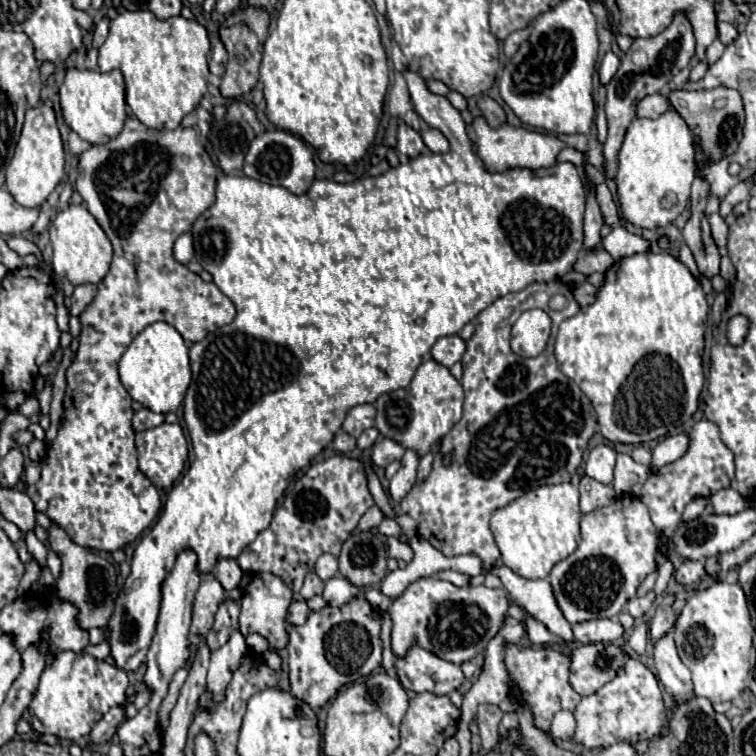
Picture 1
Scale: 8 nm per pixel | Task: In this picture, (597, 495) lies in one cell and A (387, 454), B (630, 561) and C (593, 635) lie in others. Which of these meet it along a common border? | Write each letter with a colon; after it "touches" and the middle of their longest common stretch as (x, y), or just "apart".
A: apart
B: touches (601, 508)
C: apart

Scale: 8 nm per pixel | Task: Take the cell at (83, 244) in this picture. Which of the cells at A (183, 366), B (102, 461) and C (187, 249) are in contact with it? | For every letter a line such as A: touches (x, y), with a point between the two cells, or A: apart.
A: apart
B: touches (105, 235)
C: apart

